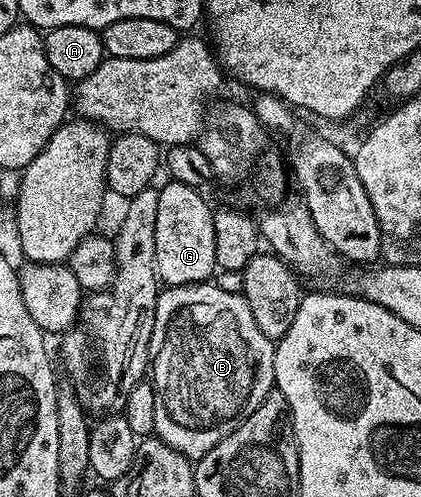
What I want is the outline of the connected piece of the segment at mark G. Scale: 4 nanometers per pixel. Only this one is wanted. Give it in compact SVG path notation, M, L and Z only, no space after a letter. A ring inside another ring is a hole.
M167 181L164 187L158 188L159 196L157 197L157 229L155 230L155 274L160 284L167 287L180 287L181 285L189 285L190 283L206 283L216 274L217 268L215 265L215 242L213 241L213 217L215 211L213 207L207 204L207 199L203 196L204 192L197 187L189 185L181 185L174 181Z

